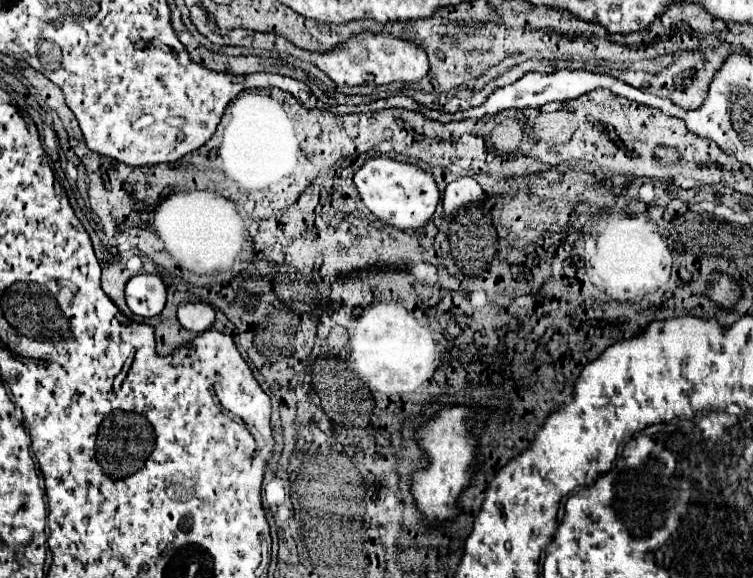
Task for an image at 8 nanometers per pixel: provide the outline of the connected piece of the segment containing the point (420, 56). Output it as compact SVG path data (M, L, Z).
M360 33L348 39L348 43L342 43L340 47L336 47L334 51L320 53L320 55L306 53L306 61L322 69L336 85L350 85L350 87L354 85L378 87L378 85L388 85L394 81L402 81L402 83L422 81L430 71L426 53L408 41L396 39L394 35Z

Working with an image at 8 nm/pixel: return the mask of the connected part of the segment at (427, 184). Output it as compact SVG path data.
M374 157L364 163L354 175L354 185L364 201L364 205L386 225L396 229L420 229L434 215L440 202L440 192L430 173L420 171L414 165L398 163L394 159Z

